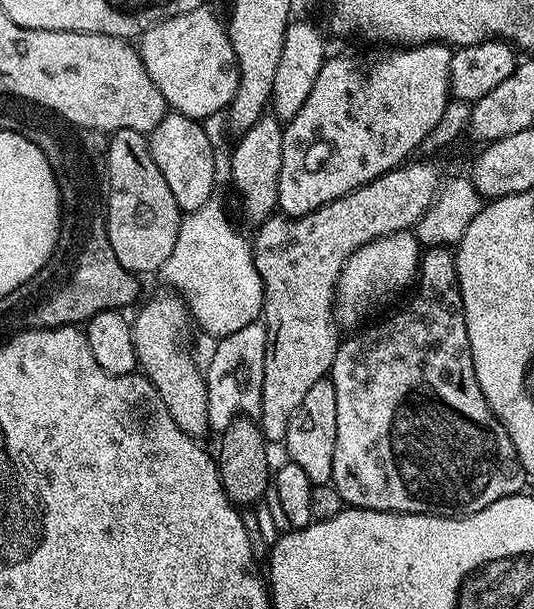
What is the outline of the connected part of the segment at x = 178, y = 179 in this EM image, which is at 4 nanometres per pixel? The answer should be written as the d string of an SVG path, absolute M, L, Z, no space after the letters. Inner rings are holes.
M174 110L157 122L157 126L147 136L147 145L157 162L157 170L165 177L173 198L177 198L180 213L201 210L205 202L213 199L211 191L215 188L215 148L211 136L198 120L183 116Z

